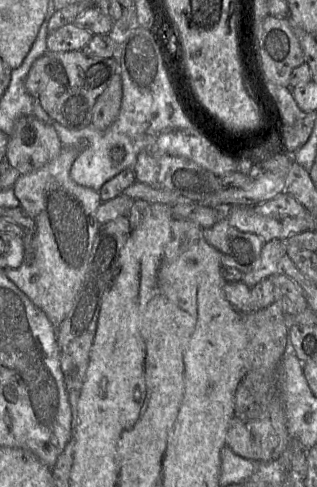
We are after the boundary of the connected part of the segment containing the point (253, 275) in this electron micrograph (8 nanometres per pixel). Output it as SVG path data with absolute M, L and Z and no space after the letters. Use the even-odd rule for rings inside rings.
M271 240L263 245L258 264L253 270L243 274L242 282L252 288L260 281L280 272L280 260L287 254L285 240Z

